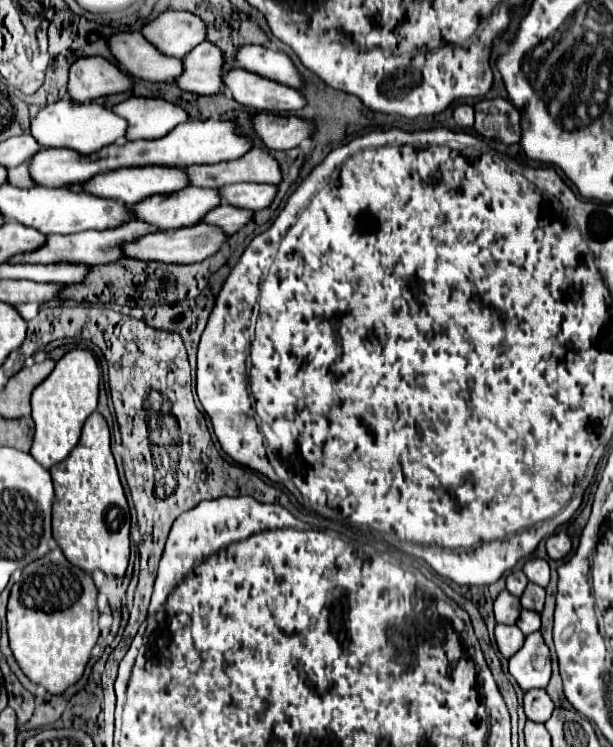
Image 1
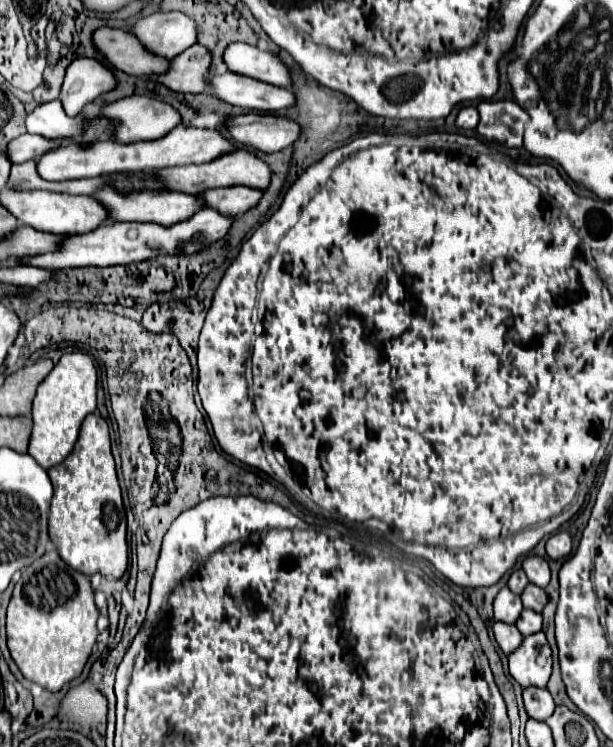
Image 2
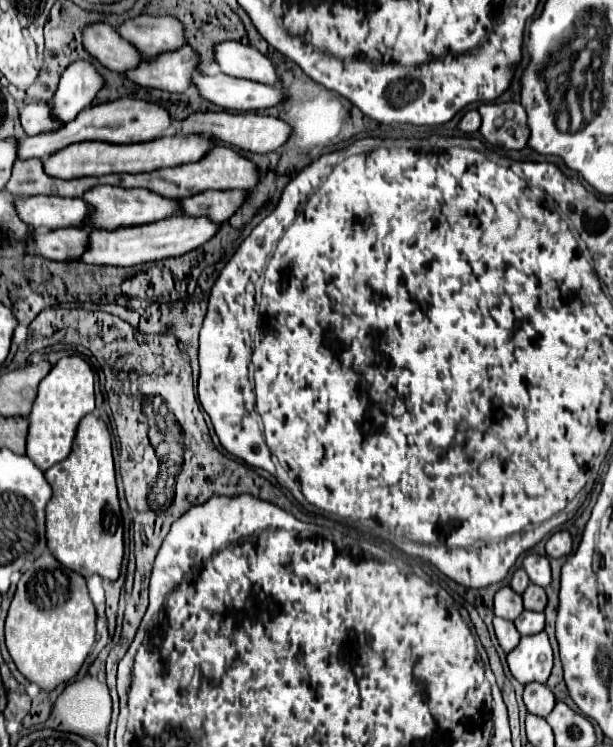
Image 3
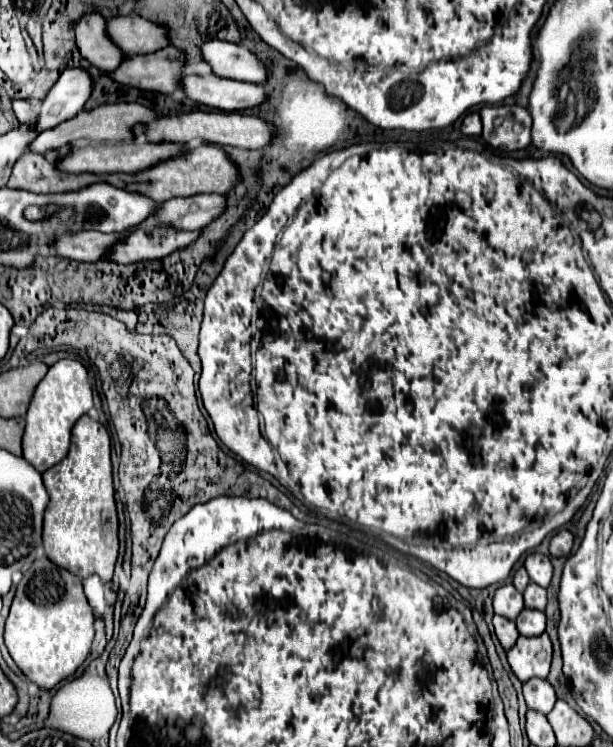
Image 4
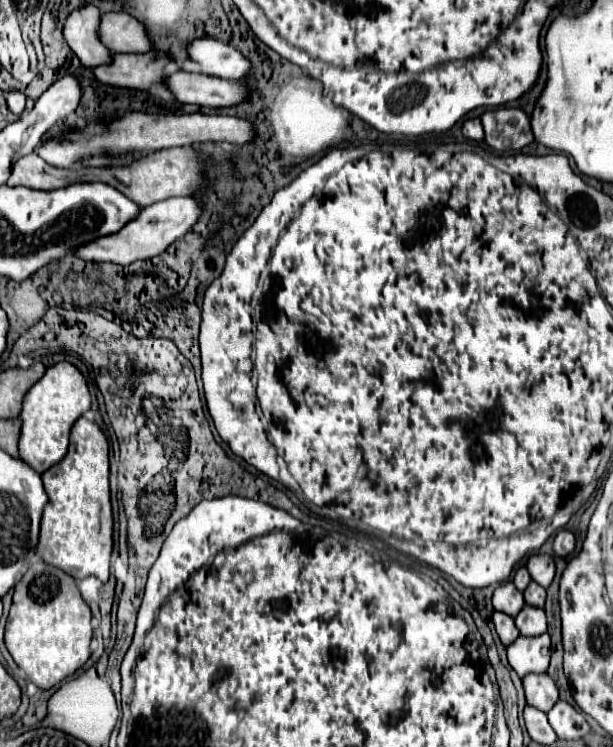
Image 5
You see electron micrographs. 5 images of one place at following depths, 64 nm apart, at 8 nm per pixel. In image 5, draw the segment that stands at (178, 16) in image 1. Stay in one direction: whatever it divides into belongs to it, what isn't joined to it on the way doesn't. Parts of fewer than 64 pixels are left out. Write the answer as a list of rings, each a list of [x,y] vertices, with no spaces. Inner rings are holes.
[[[128,12],[102,14],[98,36],[112,52],[148,52],[148,50],[152,50],[152,40],[146,34],[146,26],[142,26]]]

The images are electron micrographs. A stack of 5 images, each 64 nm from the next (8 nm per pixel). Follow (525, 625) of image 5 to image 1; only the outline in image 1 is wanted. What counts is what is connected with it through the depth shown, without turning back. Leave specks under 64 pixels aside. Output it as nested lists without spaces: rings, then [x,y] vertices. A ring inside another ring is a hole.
[[[522,610],[516,626],[528,636],[528,634],[540,630],[540,614],[534,612],[534,610]]]

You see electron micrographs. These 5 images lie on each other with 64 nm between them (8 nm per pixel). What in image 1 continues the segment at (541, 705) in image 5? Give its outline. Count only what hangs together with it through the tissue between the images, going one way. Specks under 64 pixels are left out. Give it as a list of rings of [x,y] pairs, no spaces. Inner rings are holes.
[[[530,690],[524,694],[524,712],[528,720],[544,724],[552,716],[552,710],[554,704],[546,690]]]

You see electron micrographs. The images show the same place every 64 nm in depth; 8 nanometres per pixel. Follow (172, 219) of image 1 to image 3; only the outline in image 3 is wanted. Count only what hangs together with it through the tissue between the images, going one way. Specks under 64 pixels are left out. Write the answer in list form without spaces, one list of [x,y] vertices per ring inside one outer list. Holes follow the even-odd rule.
[[[96,186],[92,190],[88,190],[82,196],[84,202],[94,206],[94,216],[88,220],[90,228],[106,228],[106,230],[114,230],[118,226],[138,226],[138,224],[146,224],[146,222],[158,222],[170,216],[180,214],[180,200],[176,198],[162,198],[160,194],[154,194],[146,188],[118,188],[118,186]]]

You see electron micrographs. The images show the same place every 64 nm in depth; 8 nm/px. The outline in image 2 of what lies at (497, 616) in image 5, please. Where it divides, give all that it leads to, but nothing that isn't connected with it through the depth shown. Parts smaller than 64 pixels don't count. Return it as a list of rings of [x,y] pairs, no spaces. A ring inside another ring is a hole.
[[[504,622],[494,624],[494,636],[496,636],[496,642],[498,642],[500,650],[506,656],[512,654],[524,640],[524,636],[518,632],[518,628],[514,624],[504,624]]]

